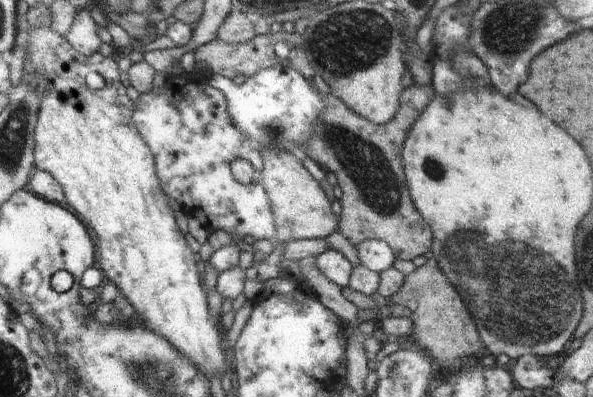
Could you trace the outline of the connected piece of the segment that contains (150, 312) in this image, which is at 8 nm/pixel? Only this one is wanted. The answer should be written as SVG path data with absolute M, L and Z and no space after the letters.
M34 26L29 27L26 32L18 36L18 45L25 47L25 56L23 60L25 75L29 75L27 80L29 83L36 85L37 96L40 98L40 107L37 113L37 122L34 130L34 166L35 169L47 171L56 177L60 183L61 188L64 189L64 196L66 204L77 216L81 216L85 220L85 224L89 225L93 236L97 239L98 246L98 268L103 272L106 282L111 282L116 285L118 290L125 294L125 296L133 302L135 310L141 314L141 320L146 327L151 327L154 331L161 333L178 351L185 355L190 363L193 363L198 371L201 371L206 378L211 375L218 375L219 370L225 366L223 360L223 352L221 352L221 344L219 344L219 330L215 326L215 322L209 316L209 308L207 308L207 298L199 280L199 272L197 272L197 260L193 256L193 252L189 250L183 234L177 228L173 210L169 208L167 196L161 190L159 176L157 176L157 168L153 166L156 164L155 154L149 148L148 143L141 136L136 124L133 120L134 110L131 99L125 94L125 86L119 82L119 68L115 64L113 58L105 58L99 51L91 56L86 57L82 53L78 53L76 48L68 41L67 36L63 36L57 31L52 31L48 26Z

